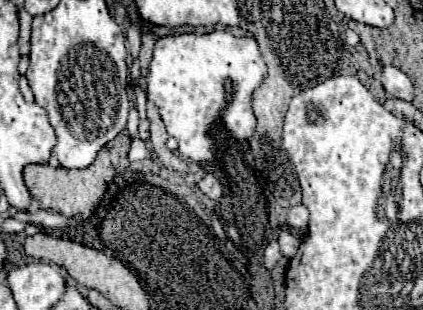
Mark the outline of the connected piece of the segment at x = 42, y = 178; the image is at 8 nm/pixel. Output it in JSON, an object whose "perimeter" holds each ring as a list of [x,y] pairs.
{"perimeter":[[[123,130],[115,140],[107,142],[107,146],[101,148],[101,152],[97,154],[97,160],[85,170],[51,168],[49,164],[29,164],[23,170],[23,178],[25,178],[25,184],[27,184],[33,200],[37,202],[37,206],[41,210],[49,210],[49,212],[55,212],[55,214],[65,214],[65,216],[75,216],[75,218],[87,220],[97,210],[97,206],[103,200],[103,194],[105,194],[109,182],[115,176],[112,160],[123,158],[127,154],[129,146],[131,146],[129,132]]]}

